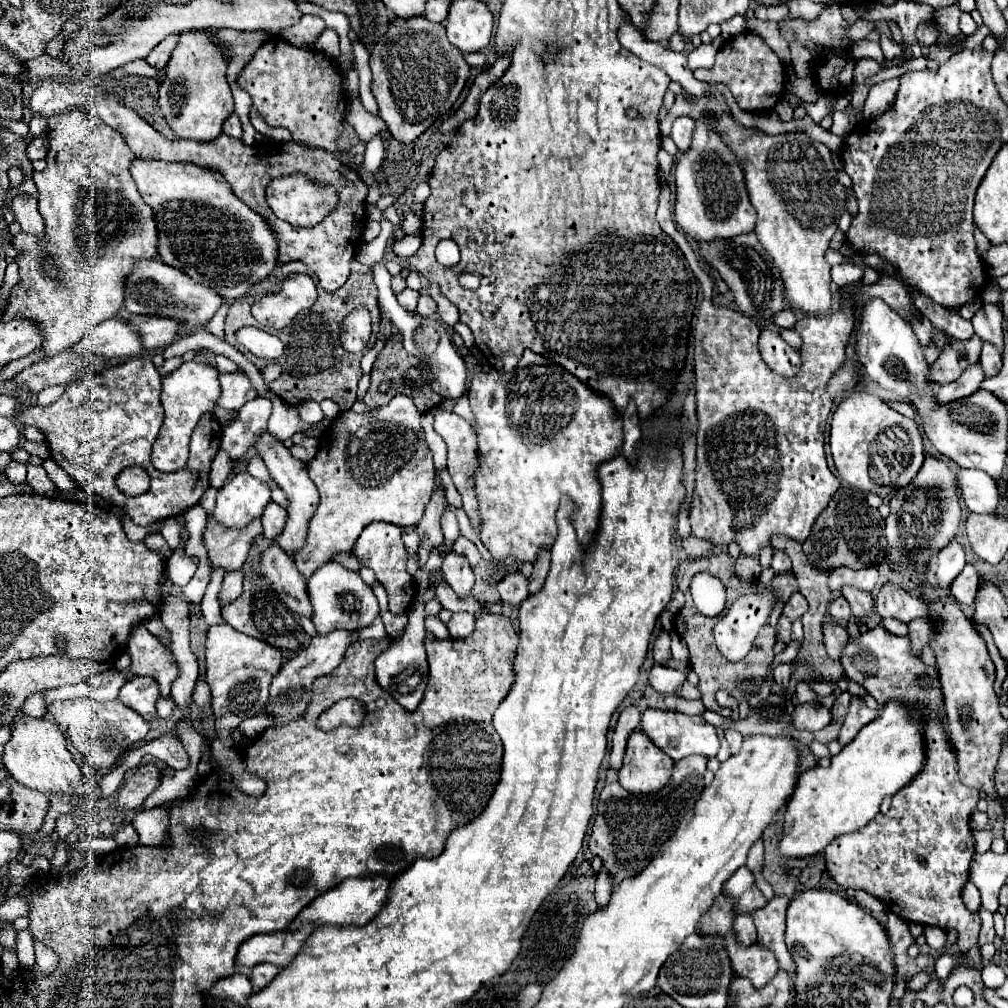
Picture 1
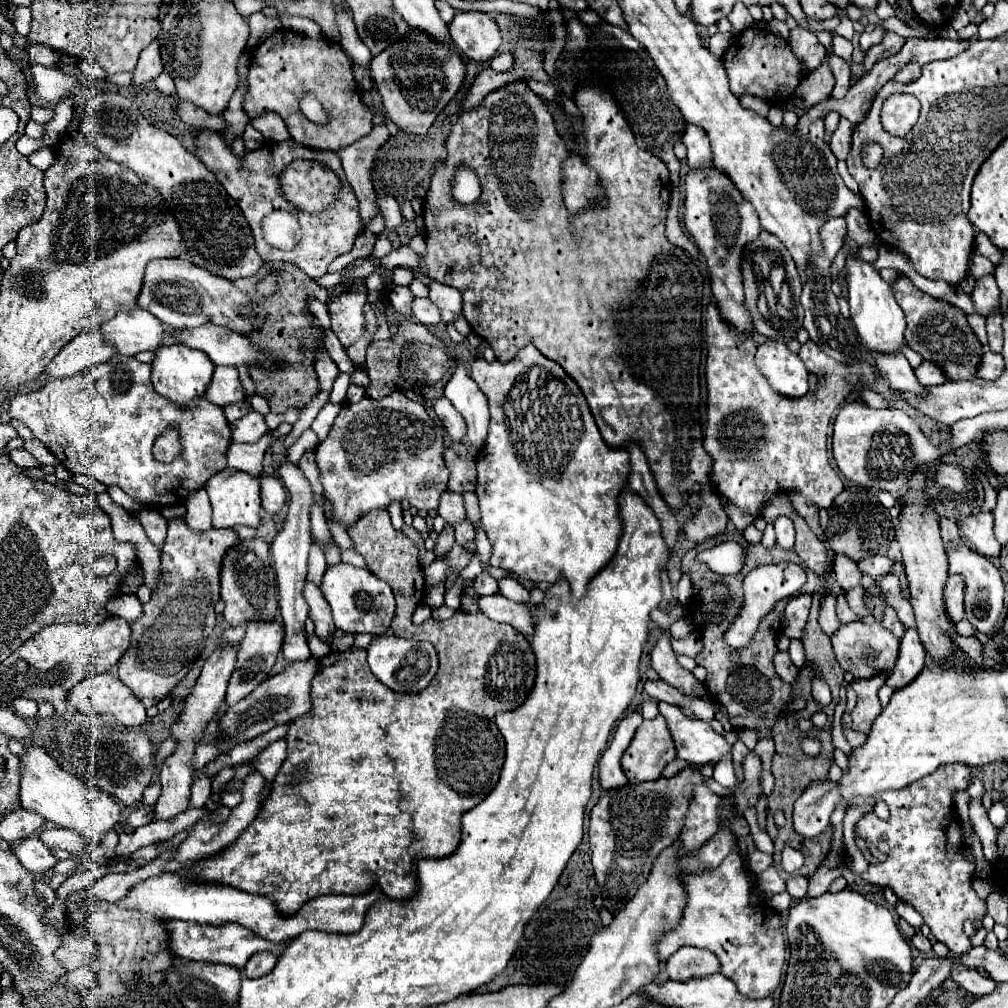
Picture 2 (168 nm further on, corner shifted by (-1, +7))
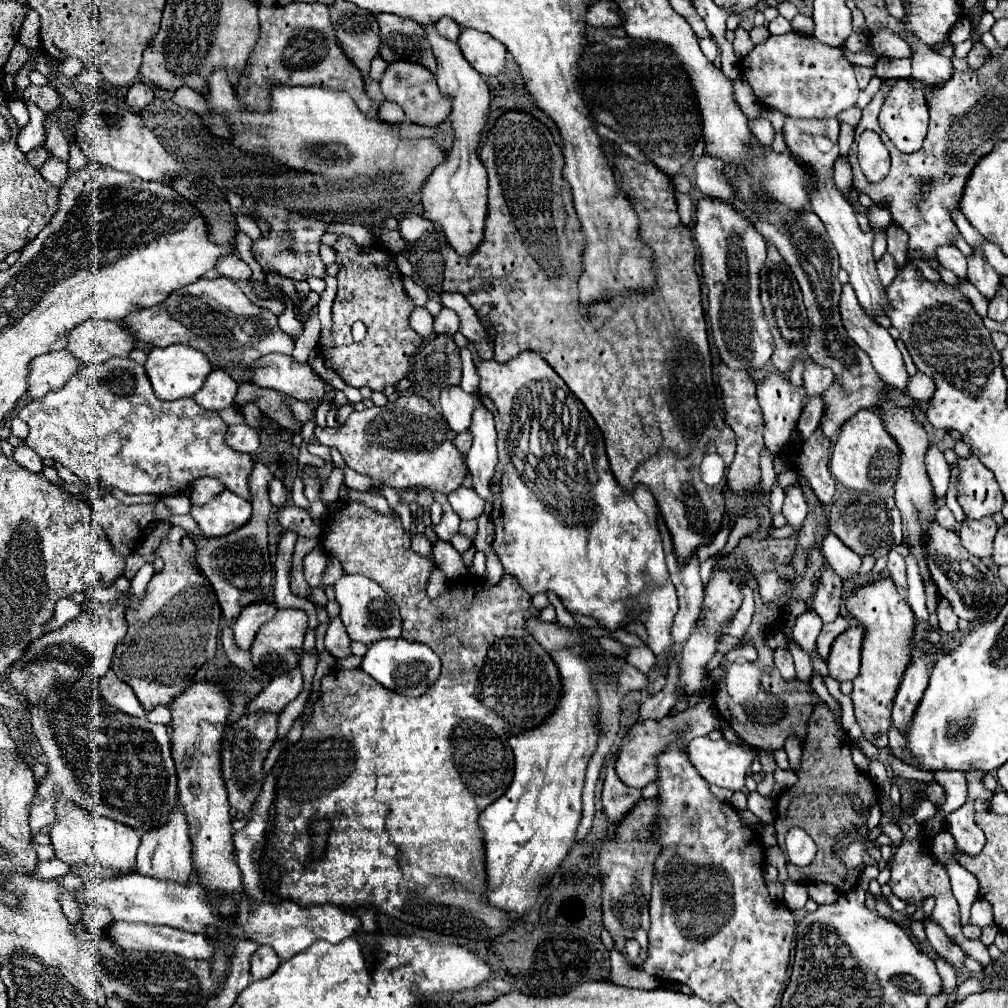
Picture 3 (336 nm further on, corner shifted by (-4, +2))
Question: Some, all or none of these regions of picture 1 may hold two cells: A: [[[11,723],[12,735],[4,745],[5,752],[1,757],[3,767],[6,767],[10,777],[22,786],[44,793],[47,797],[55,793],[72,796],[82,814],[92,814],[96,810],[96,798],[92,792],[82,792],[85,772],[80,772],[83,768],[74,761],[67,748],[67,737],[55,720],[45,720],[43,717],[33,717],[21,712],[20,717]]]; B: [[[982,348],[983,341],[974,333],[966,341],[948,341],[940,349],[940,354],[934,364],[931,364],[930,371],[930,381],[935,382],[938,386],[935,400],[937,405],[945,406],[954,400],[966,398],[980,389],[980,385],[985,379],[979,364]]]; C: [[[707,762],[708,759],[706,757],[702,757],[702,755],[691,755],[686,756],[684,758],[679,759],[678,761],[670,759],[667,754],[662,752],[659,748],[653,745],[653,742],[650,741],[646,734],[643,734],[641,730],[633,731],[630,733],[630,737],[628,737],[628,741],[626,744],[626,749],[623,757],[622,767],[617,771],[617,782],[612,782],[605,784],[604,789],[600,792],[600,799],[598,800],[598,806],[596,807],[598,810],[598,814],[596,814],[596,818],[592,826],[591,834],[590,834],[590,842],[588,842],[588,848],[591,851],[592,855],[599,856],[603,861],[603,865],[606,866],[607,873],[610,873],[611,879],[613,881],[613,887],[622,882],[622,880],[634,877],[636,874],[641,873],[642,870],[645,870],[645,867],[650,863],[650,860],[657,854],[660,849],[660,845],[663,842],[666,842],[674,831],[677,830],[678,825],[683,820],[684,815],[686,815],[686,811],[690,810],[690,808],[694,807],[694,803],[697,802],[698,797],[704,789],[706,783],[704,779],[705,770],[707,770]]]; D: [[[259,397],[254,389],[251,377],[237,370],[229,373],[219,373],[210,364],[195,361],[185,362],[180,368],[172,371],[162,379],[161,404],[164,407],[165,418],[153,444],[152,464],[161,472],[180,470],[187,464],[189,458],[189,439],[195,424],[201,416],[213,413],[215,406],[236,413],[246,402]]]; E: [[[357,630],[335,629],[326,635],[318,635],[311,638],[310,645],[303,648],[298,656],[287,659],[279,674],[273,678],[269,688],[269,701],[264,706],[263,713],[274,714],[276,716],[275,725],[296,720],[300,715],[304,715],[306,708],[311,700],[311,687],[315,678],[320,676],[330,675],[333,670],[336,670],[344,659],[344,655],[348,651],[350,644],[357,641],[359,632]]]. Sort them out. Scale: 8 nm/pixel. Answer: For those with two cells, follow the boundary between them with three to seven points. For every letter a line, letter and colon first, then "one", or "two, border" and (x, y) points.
A: one
B: two, border (978, 363), (968, 365), (955, 379), (938, 386)
C: two, border (675, 761), (672, 766), (669, 784), (653, 793), (632, 793), (617, 782)
D: two, border (219, 373), (220, 394), (216, 400), (217, 405)
E: one

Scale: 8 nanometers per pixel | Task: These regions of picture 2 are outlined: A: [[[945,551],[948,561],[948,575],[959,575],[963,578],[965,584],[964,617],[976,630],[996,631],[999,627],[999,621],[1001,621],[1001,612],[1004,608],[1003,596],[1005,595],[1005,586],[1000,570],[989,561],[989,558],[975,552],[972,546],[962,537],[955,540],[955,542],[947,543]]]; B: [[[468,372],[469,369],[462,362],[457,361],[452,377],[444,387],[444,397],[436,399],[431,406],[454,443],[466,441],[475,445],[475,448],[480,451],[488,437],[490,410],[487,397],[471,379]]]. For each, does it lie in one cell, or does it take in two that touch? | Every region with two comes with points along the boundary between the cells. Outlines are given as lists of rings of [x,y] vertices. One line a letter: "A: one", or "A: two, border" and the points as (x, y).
A: one
B: two, border (444, 397), (464, 420), (466, 428), (465, 440)

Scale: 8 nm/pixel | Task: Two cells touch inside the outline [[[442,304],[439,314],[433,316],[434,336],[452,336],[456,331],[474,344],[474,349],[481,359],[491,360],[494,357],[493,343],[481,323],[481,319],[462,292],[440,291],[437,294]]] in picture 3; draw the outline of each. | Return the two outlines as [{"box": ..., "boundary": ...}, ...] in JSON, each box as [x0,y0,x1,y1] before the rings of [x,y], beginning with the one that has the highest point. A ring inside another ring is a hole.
[{"box":[437,291,494,360],"boundary":[[[440,291],[437,294],[442,307],[453,310],[459,317],[459,331],[474,344],[474,349],[481,359],[491,360],[494,357],[493,343],[489,341],[489,336],[481,323],[481,319],[470,305],[468,299],[462,292],[453,293]]]},{"box":[433,307,459,336],"boundary":[[[442,307],[440,313],[433,316],[433,331],[434,336],[452,336],[459,331],[459,317],[453,310]]]}]

